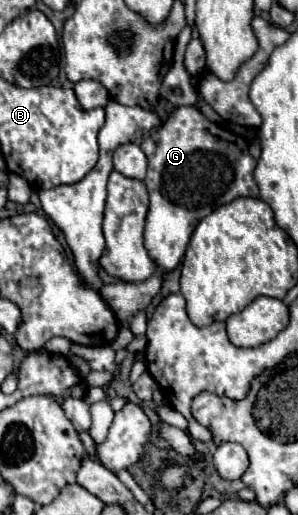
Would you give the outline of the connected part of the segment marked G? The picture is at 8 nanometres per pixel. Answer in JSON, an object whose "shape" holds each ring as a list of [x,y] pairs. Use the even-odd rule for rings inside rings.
{"shape":[[[180,106],[176,108],[160,128],[152,130],[140,144],[144,154],[148,156],[148,174],[146,174],[146,188],[150,194],[150,208],[146,216],[144,226],[144,246],[150,252],[150,256],[156,260],[158,268],[164,272],[174,270],[188,246],[188,240],[196,228],[196,222],[204,216],[208,216],[212,210],[216,210],[222,204],[232,202],[240,196],[258,196],[258,186],[254,182],[254,168],[256,160],[248,154],[244,146],[238,146],[226,130],[222,130],[218,124],[210,122],[202,116],[202,112],[194,106]]]}

